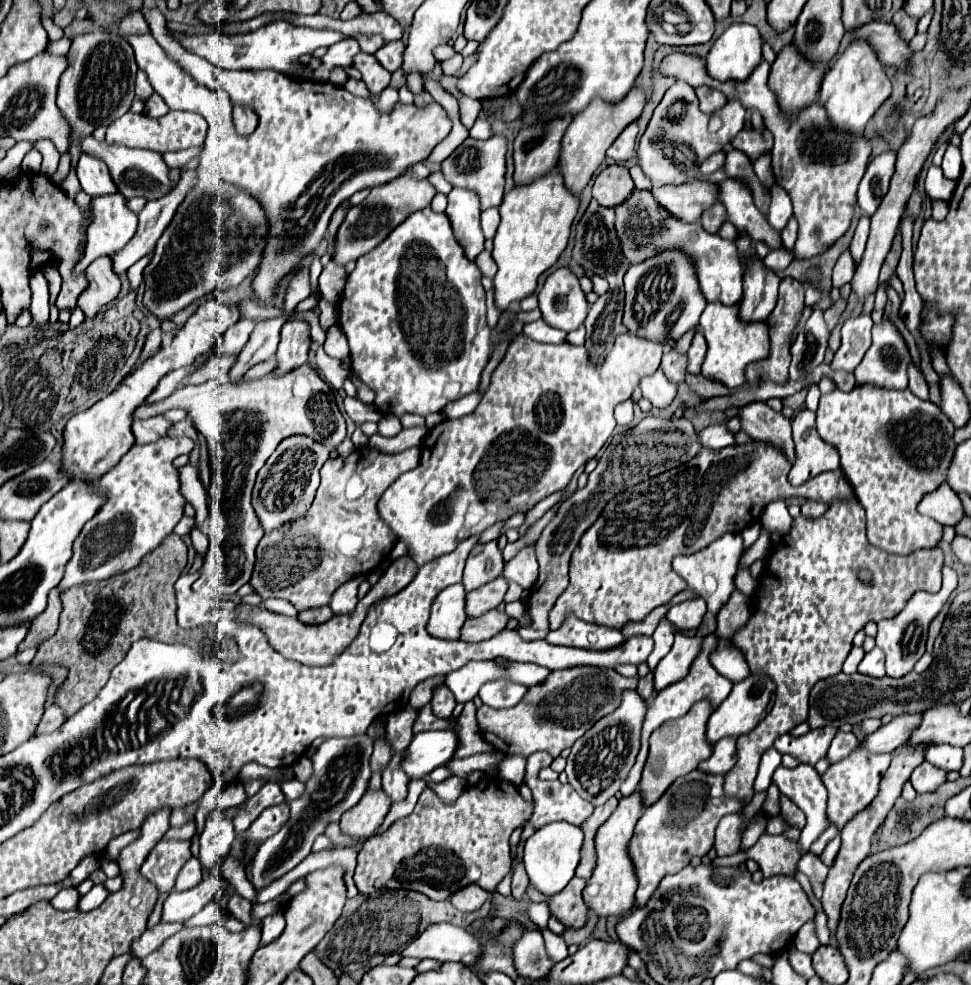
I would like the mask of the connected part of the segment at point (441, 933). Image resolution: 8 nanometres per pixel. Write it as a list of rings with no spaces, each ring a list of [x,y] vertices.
[[[436,923],[436,925],[428,927],[416,941],[412,941],[400,955],[402,957],[416,957],[416,959],[430,957],[436,961],[462,961],[462,963],[472,965],[476,961],[478,953],[480,953],[480,941],[472,933],[468,933],[462,927],[450,925],[450,923]]]

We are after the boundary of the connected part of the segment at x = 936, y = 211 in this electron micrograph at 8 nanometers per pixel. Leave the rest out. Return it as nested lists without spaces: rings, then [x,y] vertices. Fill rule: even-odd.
[[[932,199],[930,209],[932,209],[932,219],[936,219],[936,221],[942,221],[946,217],[946,213],[948,213],[948,205],[942,199]]]

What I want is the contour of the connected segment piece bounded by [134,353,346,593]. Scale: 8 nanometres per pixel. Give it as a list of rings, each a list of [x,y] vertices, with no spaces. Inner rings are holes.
[[[218,353],[208,359],[196,373],[184,379],[186,387],[158,403],[140,405],[134,411],[134,419],[148,419],[170,409],[184,409],[196,431],[208,439],[212,465],[208,515],[210,547],[202,563],[202,577],[208,579],[210,587],[226,593],[240,589],[252,577],[256,561],[254,549],[262,539],[262,527],[252,511],[250,495],[256,473],[266,463],[268,455],[272,455],[284,437],[294,433],[304,433],[328,449],[336,449],[346,439],[346,423],[336,405],[334,393],[308,363],[282,377],[268,373],[262,379],[234,385],[228,383],[228,371],[234,361],[236,355]],[[216,379],[228,385],[220,385]]]

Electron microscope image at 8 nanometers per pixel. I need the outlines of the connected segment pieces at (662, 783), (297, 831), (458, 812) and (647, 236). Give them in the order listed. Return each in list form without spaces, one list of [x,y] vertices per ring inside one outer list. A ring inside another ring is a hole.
[[[708,701],[694,703],[694,707],[684,717],[662,723],[662,727],[658,727],[652,733],[650,753],[648,753],[642,781],[640,781],[642,807],[650,807],[652,803],[656,803],[662,797],[662,793],[672,785],[674,779],[688,775],[690,771],[694,771],[698,767],[698,763],[702,763],[704,759],[710,757],[712,747],[708,747],[708,741],[704,739],[704,727],[706,727],[710,713],[712,713],[712,707]]]
[[[368,735],[348,739],[326,739],[318,747],[316,755],[312,755],[314,773],[312,779],[308,779],[306,783],[304,795],[288,803],[290,821],[284,825],[284,829],[280,829],[258,849],[254,859],[246,865],[246,873],[254,889],[260,889],[294,869],[312,851],[312,843],[324,831],[324,827],[330,821],[340,821],[342,813],[362,799],[362,795],[366,793],[366,783],[370,779],[370,755],[372,741],[368,739]]]
[[[484,777],[476,785],[468,785],[456,803],[442,803],[438,795],[426,787],[414,811],[408,817],[394,821],[386,831],[372,835],[358,851],[358,867],[354,881],[360,893],[374,893],[382,887],[412,889],[428,895],[430,899],[448,899],[454,891],[476,883],[486,891],[494,891],[498,883],[510,873],[510,833],[528,821],[532,805],[526,805],[518,787],[500,777]]]
[[[634,189],[628,199],[614,207],[614,211],[616,235],[630,265],[642,263],[666,249],[680,249],[694,263],[700,291],[708,303],[722,301],[724,305],[734,305],[742,299],[742,265],[732,241],[704,231],[700,223],[684,223],[676,219],[672,213],[660,207],[650,189]]]

